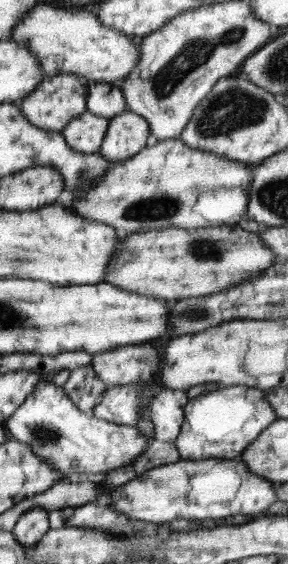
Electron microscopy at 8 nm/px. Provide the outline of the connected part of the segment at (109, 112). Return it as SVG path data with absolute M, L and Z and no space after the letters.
M87 81L87 86L89 98L86 112L111 119L127 112L126 98L119 84Z

